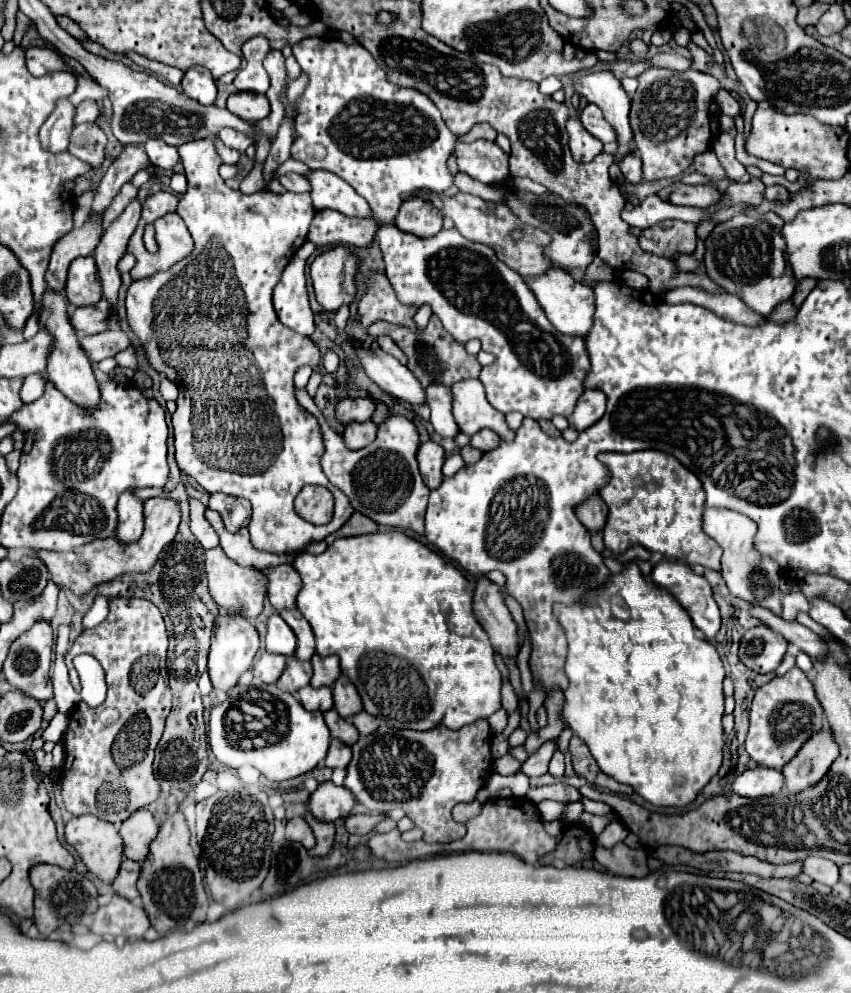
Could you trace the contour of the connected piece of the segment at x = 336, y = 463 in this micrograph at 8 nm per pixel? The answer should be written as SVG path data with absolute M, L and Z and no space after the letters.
M305 388L295 390L295 396L303 408L307 408L309 412L315 414L315 418L319 418L323 428L323 438L325 438L325 454L321 458L321 468L329 478L329 482L347 494L353 508L369 516L377 524L409 528L417 534L423 534L425 530L423 518L425 518L425 508L429 500L429 488L423 484L417 468L415 454L421 442L419 442L419 432L415 424L403 416L389 416L379 426L375 442L371 442L367 448L353 452L343 444L343 438L333 428L327 426L325 418L317 410L313 398Z

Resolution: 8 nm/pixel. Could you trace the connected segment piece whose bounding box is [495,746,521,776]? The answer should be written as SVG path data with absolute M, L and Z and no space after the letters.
M509 746L509 752L507 752L505 756L501 756L501 758L495 760L495 770L497 770L499 774L503 774L503 776L515 774L519 768L521 768L521 764L511 756L511 746Z

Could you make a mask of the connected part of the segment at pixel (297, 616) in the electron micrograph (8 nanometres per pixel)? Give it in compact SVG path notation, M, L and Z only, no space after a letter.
M297 608L293 610L281 610L281 618L295 630L297 634L297 650L295 650L295 658L305 662L311 660L311 656L315 654L315 636L313 630L309 626L309 622L301 616L301 612Z

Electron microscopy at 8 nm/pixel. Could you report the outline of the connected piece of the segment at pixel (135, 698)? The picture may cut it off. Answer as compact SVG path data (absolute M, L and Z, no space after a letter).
M111 598L109 600L109 616L95 628L83 630L69 652L65 654L65 664L69 668L69 678L75 690L81 690L77 670L73 666L73 658L77 654L95 656L107 678L107 698L101 706L91 708L83 700L69 714L69 726L63 736L65 746L65 762L61 770L61 794L65 808L73 816L93 814L105 818L111 824L121 824L135 810L149 806L159 796L159 782L153 774L153 750L163 734L165 718L171 710L171 688L167 682L167 628L163 616L155 604L141 598Z

